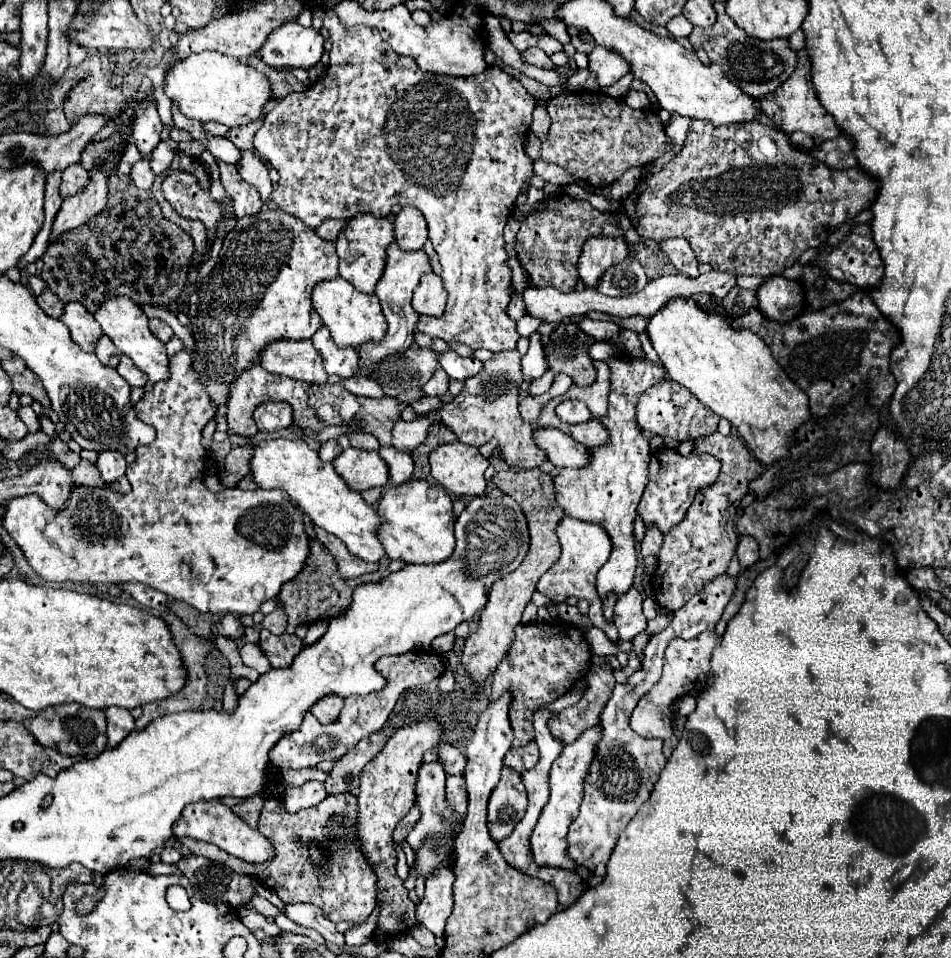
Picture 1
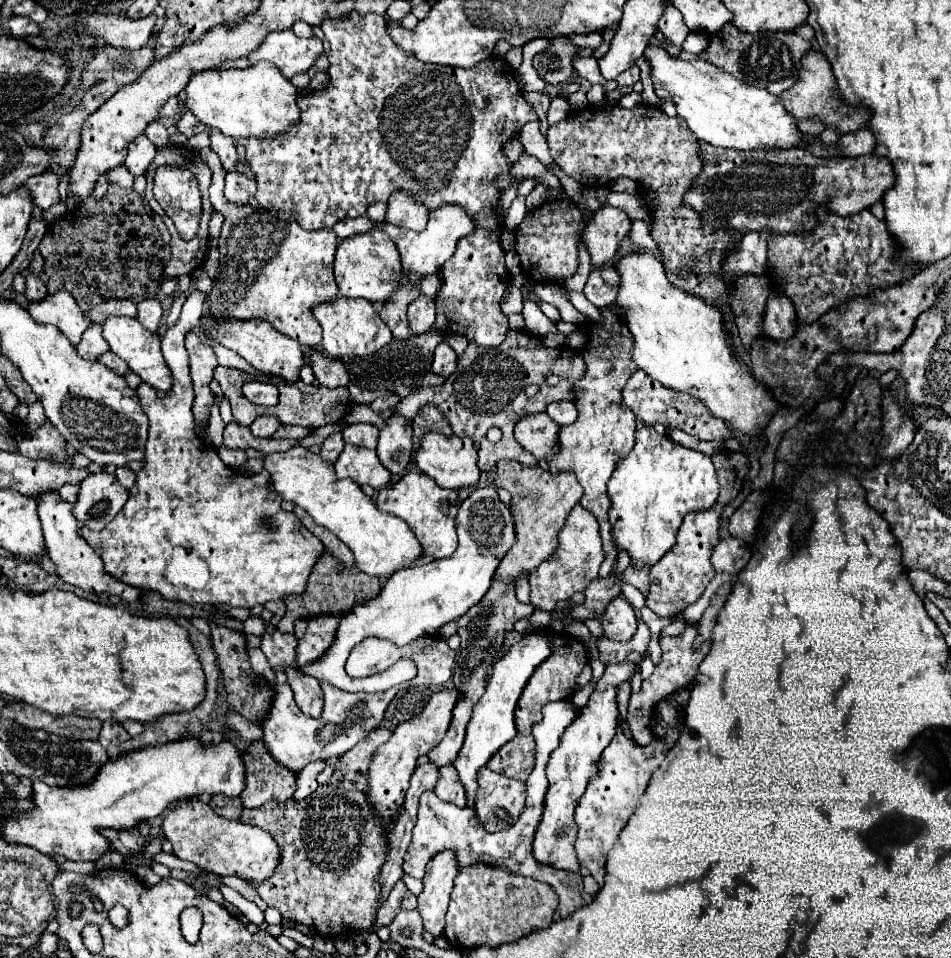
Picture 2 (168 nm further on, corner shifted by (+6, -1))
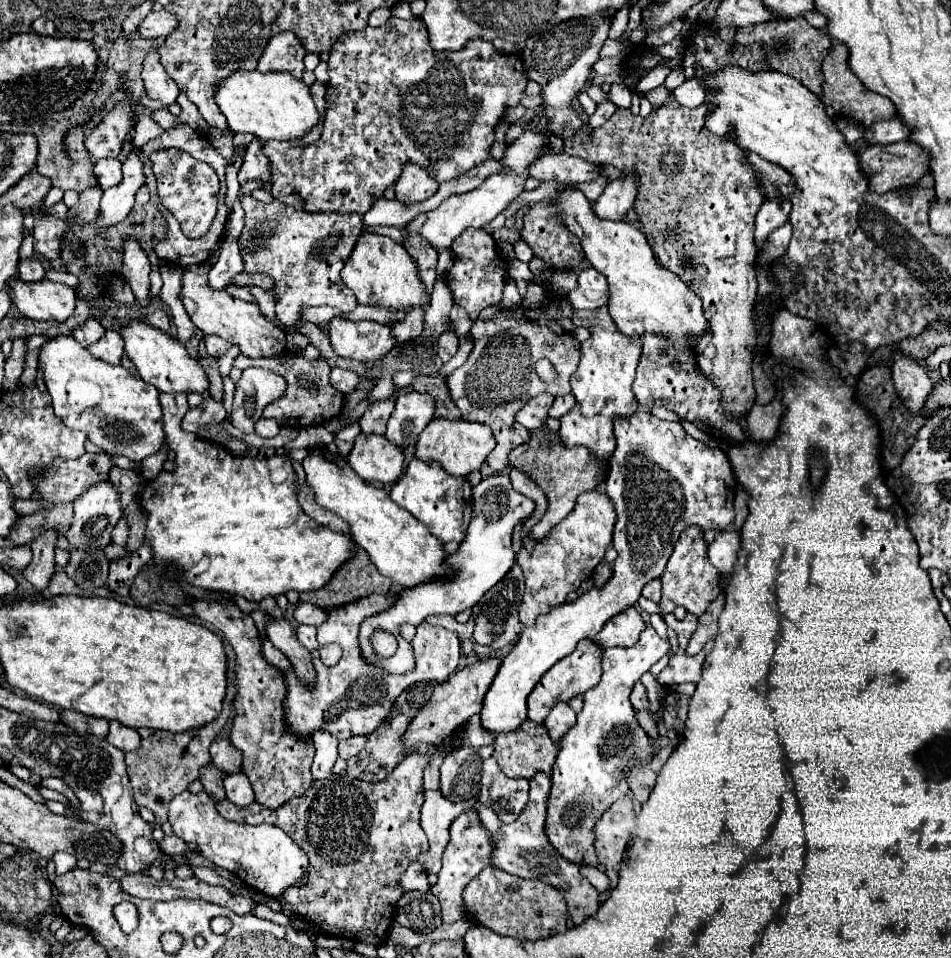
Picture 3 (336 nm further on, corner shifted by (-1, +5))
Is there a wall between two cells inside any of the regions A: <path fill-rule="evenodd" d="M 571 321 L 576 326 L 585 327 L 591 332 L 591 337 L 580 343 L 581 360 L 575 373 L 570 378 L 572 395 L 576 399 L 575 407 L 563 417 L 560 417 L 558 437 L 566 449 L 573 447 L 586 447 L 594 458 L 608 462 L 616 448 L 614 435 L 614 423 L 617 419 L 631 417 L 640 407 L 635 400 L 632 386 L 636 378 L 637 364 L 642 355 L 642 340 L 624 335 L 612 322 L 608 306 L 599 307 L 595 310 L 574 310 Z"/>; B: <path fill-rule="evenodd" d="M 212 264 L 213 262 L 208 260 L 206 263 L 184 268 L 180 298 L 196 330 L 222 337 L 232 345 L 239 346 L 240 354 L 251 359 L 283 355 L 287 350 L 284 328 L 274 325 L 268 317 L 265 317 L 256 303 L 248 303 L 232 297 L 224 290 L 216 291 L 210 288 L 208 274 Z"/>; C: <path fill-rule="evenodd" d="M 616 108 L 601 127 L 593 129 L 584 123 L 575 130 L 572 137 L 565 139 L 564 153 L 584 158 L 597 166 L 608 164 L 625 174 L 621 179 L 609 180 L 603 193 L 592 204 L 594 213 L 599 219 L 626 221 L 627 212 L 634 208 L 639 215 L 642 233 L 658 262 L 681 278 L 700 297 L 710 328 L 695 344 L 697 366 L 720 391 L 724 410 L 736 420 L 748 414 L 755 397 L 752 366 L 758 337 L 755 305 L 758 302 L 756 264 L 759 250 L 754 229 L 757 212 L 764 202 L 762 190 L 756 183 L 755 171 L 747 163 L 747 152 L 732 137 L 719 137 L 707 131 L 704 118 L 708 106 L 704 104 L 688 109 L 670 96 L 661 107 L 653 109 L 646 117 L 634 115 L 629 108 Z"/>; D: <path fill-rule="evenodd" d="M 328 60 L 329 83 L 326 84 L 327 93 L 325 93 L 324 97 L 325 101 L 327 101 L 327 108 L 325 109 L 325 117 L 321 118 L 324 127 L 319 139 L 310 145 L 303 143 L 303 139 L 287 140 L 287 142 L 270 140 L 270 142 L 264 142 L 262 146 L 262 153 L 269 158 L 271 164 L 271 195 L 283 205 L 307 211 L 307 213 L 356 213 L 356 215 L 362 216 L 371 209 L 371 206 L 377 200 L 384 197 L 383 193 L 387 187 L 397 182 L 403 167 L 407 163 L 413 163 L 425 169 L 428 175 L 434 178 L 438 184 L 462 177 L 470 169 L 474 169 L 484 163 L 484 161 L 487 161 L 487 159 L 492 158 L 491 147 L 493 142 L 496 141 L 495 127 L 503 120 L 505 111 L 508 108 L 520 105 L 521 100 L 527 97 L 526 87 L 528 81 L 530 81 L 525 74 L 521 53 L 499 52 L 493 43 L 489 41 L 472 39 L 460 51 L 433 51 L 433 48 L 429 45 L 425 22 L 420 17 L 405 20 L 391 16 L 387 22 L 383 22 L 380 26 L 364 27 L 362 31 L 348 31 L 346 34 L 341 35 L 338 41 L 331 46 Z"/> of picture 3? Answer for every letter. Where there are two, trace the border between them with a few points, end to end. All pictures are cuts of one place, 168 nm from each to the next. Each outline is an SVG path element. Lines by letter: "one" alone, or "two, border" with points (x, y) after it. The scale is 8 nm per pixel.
A: one
B: one
C: two, border (625, 174), (630, 172), (635, 177), (637, 183), (634, 207)
D: one

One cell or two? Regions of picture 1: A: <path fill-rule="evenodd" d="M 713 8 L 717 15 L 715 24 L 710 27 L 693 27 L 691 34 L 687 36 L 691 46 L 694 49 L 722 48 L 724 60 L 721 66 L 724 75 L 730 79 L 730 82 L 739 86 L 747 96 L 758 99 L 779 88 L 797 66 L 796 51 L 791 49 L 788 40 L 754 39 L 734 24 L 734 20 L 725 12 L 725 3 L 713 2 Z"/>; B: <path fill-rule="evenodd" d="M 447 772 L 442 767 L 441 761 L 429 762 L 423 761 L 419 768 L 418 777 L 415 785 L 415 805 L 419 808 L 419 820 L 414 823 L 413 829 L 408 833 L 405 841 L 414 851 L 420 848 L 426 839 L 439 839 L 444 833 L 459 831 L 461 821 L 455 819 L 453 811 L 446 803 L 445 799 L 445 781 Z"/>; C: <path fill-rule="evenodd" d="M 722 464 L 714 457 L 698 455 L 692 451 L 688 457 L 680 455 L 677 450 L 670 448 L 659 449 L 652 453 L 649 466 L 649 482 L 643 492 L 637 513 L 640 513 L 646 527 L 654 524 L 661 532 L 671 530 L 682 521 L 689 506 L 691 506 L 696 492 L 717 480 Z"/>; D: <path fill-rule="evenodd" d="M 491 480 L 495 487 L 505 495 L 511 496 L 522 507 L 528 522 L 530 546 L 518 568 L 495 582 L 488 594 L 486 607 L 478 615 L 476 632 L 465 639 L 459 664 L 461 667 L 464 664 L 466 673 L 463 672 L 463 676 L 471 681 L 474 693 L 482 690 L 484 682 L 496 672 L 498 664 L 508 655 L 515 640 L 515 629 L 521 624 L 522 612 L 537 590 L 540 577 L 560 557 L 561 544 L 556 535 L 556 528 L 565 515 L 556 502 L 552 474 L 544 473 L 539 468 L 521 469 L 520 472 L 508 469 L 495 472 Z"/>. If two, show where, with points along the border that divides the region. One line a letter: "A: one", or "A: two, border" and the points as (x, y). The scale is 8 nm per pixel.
A: one
B: one
C: one
D: one

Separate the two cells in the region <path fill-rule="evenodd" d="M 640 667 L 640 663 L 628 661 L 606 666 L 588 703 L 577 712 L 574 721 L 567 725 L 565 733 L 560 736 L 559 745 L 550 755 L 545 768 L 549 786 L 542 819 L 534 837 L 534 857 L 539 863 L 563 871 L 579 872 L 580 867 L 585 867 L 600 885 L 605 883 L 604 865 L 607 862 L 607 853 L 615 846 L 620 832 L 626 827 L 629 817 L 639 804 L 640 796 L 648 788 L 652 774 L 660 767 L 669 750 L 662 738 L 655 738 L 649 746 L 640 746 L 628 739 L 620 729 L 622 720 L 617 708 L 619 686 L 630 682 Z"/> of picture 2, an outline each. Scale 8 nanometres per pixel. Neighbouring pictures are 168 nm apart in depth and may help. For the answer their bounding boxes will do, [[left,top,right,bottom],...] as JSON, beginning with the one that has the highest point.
[[533,661,640,872],[575,729,668,885]]

